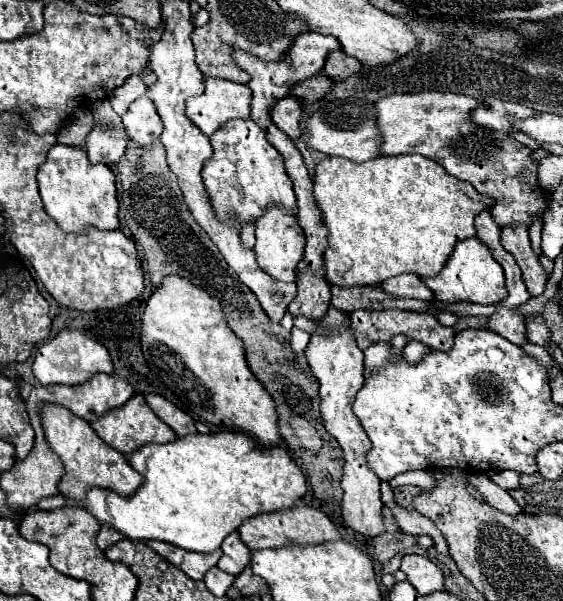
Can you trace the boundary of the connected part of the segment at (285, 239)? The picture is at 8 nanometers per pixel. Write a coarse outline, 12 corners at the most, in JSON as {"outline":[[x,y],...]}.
{"outline":[[270,206],[256,222],[256,256],[266,274],[296,282],[304,232]]}

